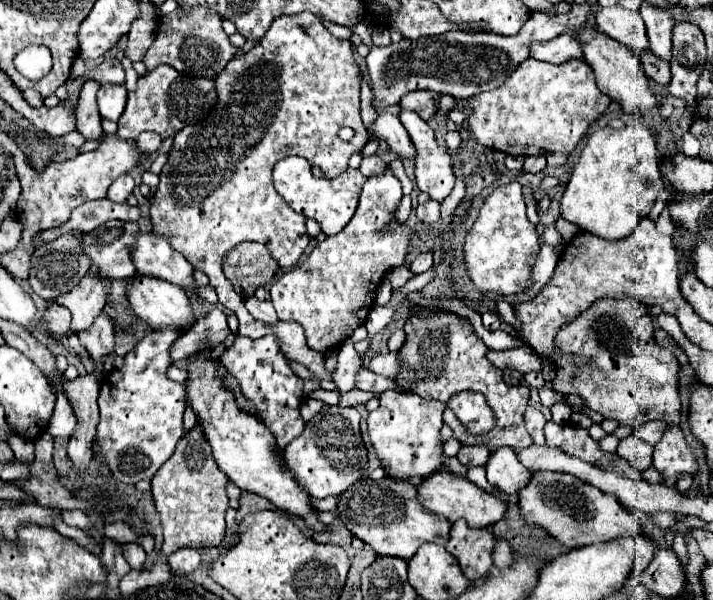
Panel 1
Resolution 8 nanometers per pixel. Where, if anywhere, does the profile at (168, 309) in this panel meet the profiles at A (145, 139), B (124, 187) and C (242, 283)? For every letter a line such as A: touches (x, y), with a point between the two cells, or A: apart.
A: apart
B: apart
C: apart

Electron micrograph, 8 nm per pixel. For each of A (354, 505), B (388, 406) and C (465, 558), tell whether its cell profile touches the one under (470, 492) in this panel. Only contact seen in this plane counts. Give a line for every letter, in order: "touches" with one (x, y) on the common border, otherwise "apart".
A: touches (430, 510)
B: touches (429, 476)
C: touches (468, 524)

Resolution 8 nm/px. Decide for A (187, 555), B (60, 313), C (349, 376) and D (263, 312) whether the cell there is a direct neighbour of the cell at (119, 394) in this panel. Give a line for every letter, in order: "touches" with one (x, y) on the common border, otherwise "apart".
A: apart
B: apart
C: apart
D: apart

